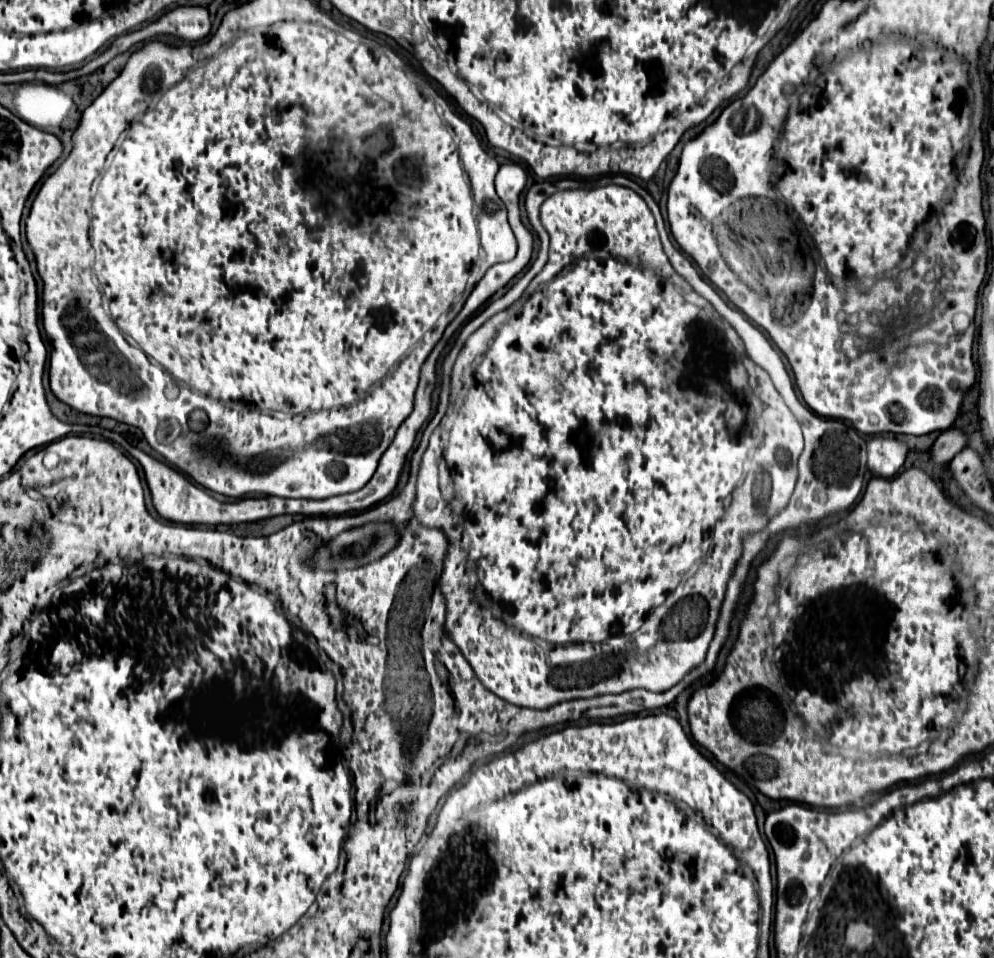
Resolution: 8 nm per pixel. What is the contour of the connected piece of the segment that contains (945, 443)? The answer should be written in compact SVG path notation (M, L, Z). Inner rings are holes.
M949 428L931 446L931 460L935 464L947 464L963 448L965 448L965 434L955 428Z

